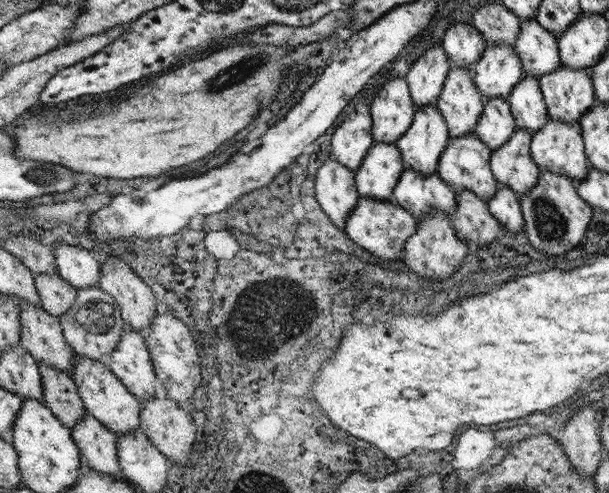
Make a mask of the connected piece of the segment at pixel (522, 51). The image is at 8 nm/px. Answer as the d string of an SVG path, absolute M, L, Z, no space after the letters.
M534 18L520 22L520 34L512 50L522 60L522 76L534 76L540 80L548 72L560 66L558 40L546 28L542 28Z

